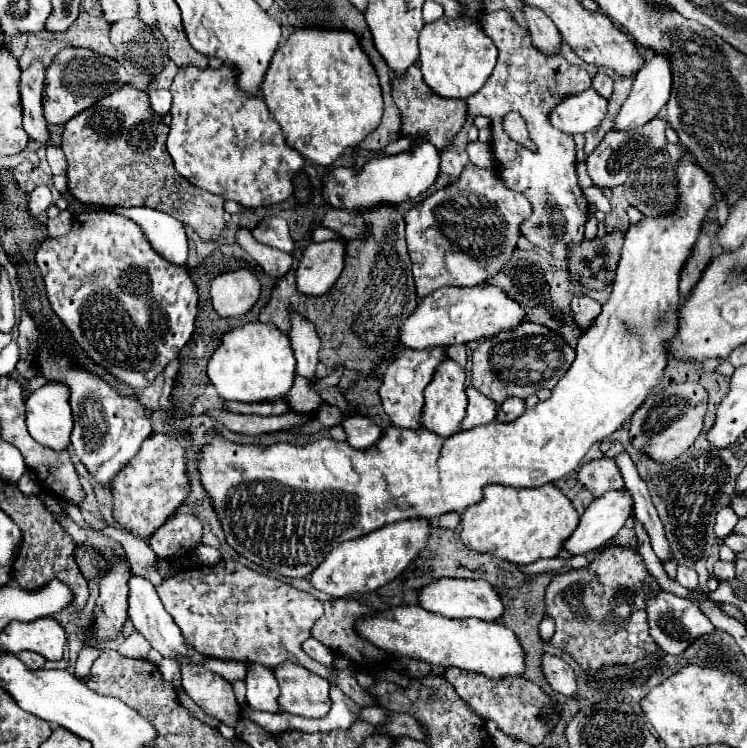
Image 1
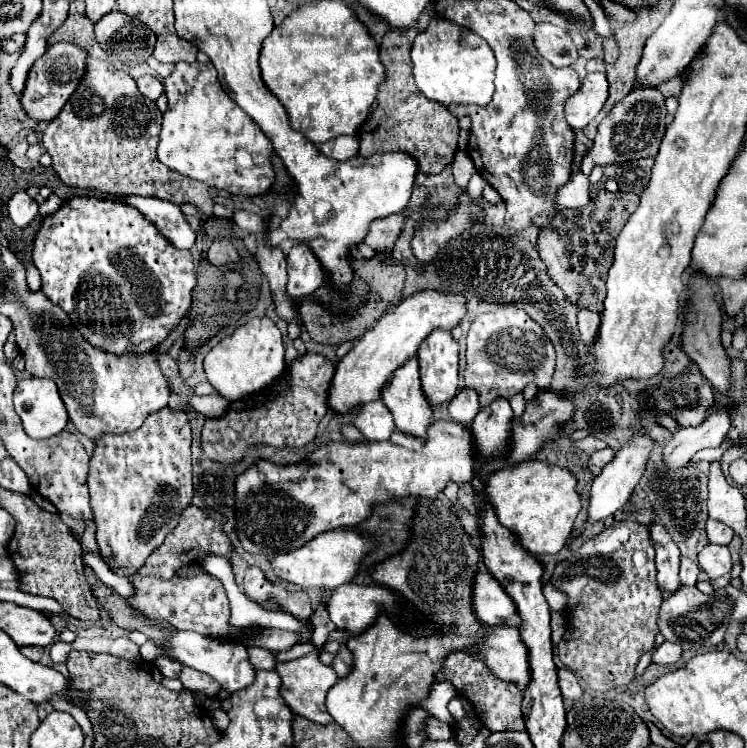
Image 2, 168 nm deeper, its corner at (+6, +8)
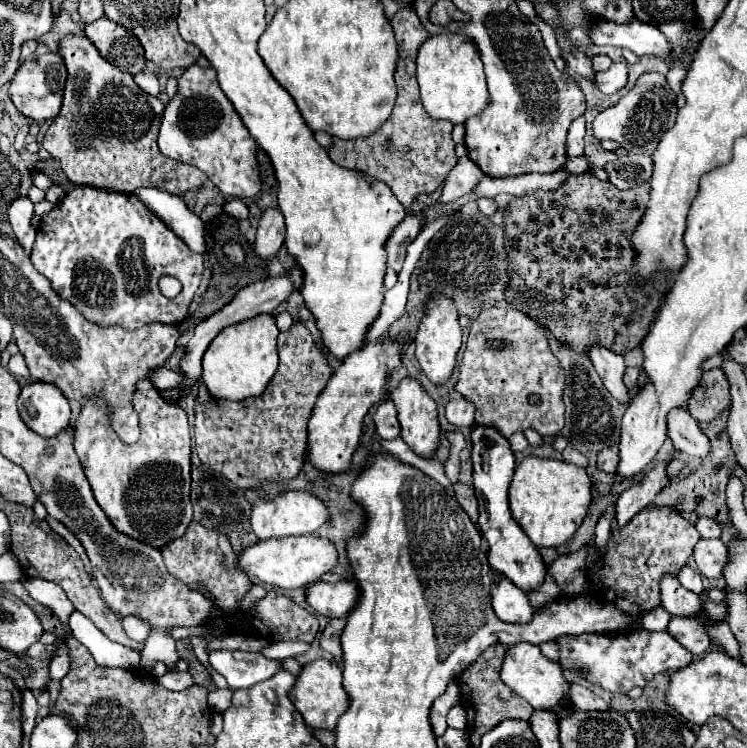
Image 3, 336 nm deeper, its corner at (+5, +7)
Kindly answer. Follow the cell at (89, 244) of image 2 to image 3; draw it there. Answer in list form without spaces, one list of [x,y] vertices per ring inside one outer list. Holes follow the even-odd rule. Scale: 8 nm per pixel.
[[[91,186],[73,188],[47,216],[41,218],[31,262],[37,272],[49,278],[53,290],[63,300],[71,302],[85,318],[89,318],[89,322],[97,322],[101,326],[125,326],[125,330],[137,330],[149,322],[177,324],[183,320],[203,276],[203,256],[181,242],[181,238],[177,238],[155,214],[151,214],[139,198]],[[163,276],[173,276],[183,284],[177,298],[169,300],[161,294],[157,284]]]

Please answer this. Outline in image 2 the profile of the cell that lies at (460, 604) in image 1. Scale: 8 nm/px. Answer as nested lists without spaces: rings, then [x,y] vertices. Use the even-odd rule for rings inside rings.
[[[490,573],[476,575],[474,589],[474,607],[476,615],[486,625],[504,625],[510,615],[516,613],[516,605],[504,587]]]

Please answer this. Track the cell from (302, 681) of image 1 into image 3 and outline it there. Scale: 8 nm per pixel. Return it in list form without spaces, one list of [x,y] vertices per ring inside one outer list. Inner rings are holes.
[[[315,660],[315,662],[305,664],[301,668],[301,674],[295,680],[295,686],[289,692],[289,700],[301,712],[307,726],[321,728],[321,730],[323,728],[335,730],[339,716],[347,708],[347,694],[345,694],[343,684],[341,684],[341,668],[339,668],[339,664],[329,662],[329,660]]]

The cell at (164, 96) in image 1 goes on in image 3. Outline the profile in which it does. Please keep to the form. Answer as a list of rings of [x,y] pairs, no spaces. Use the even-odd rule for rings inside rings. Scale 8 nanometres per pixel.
[[[139,72],[139,74],[135,74],[133,78],[135,78],[137,86],[139,86],[143,92],[147,92],[147,94],[151,94],[151,96],[159,96],[159,94],[161,94],[161,90],[159,90],[159,80],[157,80],[157,76],[155,76],[153,72]]]

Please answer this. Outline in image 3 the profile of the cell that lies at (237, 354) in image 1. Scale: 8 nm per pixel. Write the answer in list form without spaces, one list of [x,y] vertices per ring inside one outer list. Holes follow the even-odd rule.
[[[259,314],[253,320],[223,328],[203,356],[203,384],[209,394],[223,400],[259,396],[277,370],[277,336],[279,330],[271,314]]]

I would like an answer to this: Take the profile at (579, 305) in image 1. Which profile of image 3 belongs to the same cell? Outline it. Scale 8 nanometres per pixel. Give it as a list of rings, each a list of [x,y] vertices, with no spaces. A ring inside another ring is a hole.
[[[591,346],[587,354],[589,354],[589,358],[591,358],[591,362],[593,362],[595,370],[597,370],[597,374],[605,382],[605,388],[619,402],[629,400],[627,390],[625,390],[625,384],[623,384],[623,374],[625,374],[623,356],[621,354],[613,354],[605,346]]]

